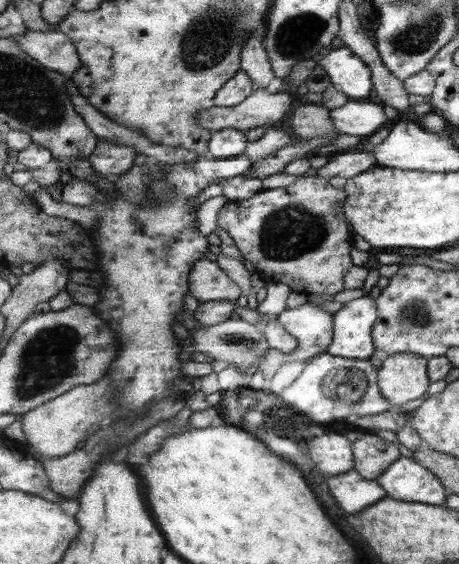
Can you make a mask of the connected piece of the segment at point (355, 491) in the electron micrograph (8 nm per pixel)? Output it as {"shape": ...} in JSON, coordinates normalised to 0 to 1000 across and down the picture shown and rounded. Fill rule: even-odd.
{"shape":[[[773,832],[739,844],[717,844],[712,858],[734,894],[760,911],[789,908],[845,879],[819,851],[800,851]]]}

